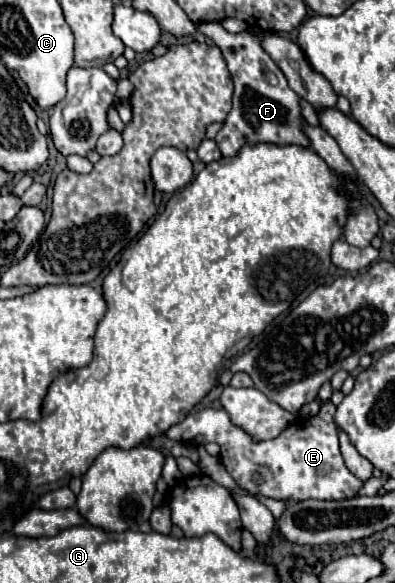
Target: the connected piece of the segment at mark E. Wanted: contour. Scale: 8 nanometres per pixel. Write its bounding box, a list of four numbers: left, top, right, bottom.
[166,401,362,503]

